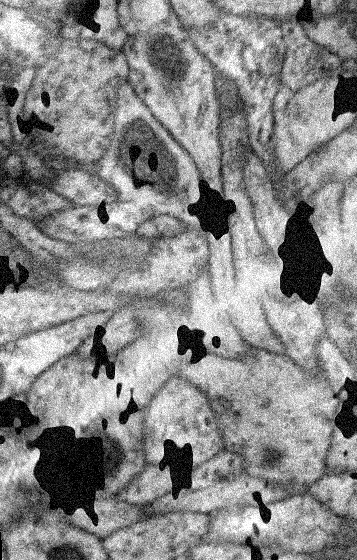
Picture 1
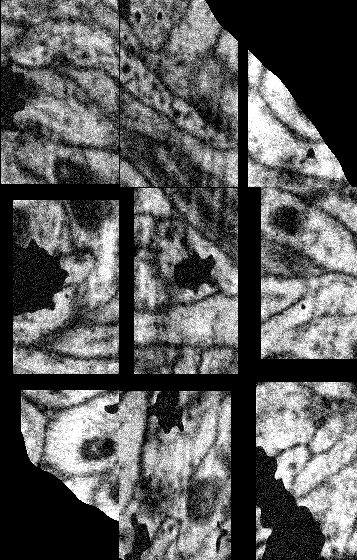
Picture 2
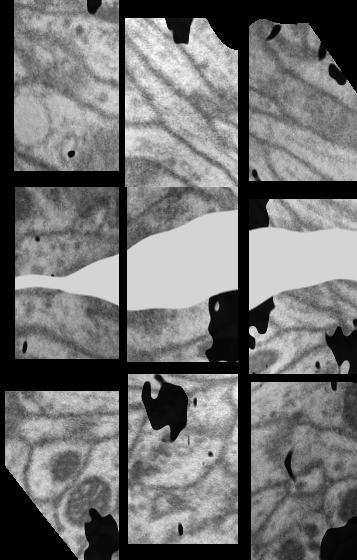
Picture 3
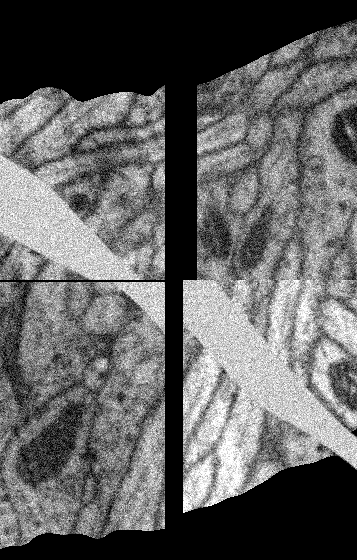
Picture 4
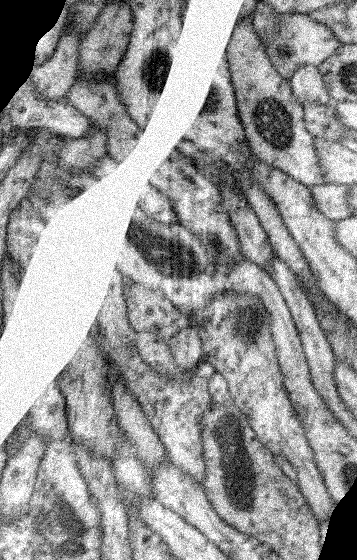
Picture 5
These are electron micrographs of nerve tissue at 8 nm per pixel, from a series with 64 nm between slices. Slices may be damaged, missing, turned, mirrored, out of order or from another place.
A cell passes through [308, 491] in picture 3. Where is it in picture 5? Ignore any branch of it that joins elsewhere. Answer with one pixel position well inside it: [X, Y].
[306, 84]

